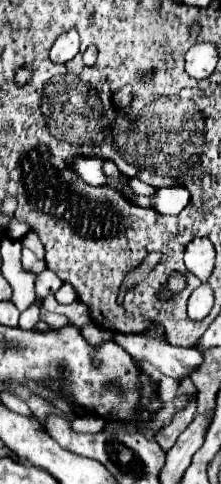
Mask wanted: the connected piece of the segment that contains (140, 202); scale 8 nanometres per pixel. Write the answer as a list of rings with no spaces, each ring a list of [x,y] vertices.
[[[183,186],[159,188],[157,194],[151,198],[139,196],[135,204],[143,208],[155,208],[159,214],[177,214],[189,204],[189,192]]]

